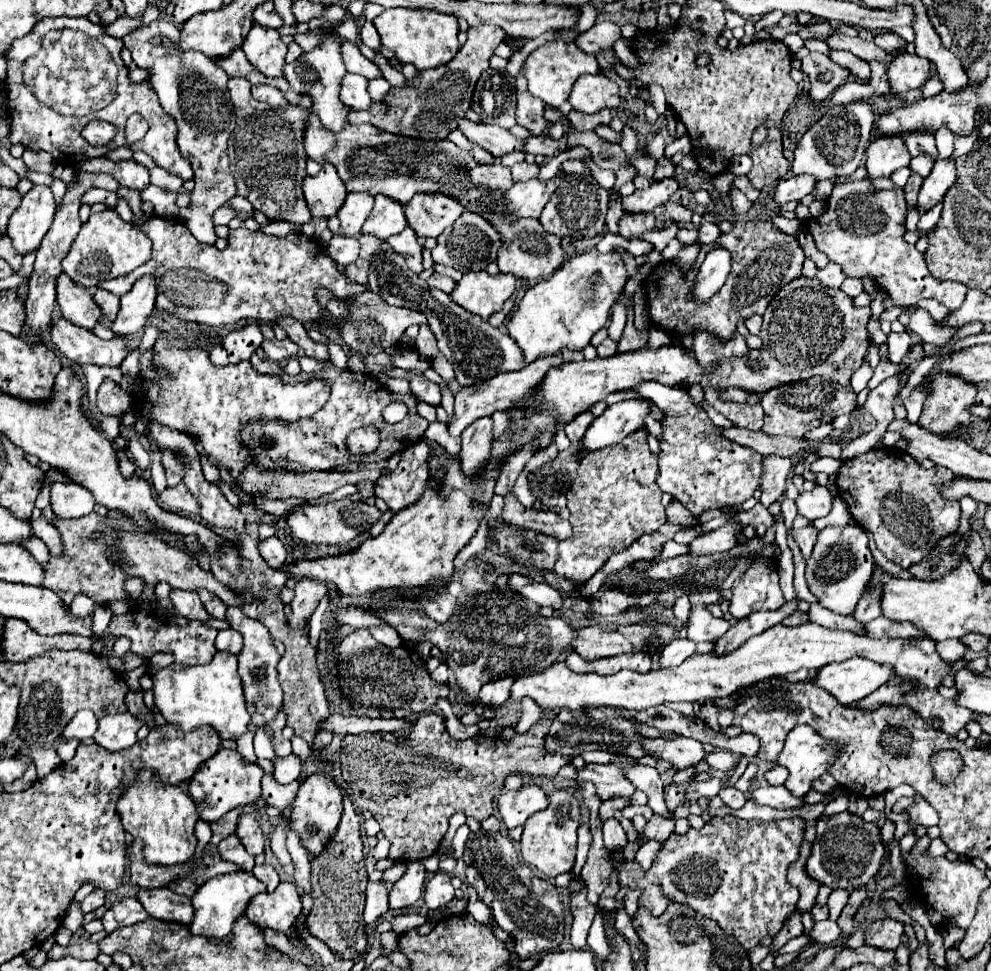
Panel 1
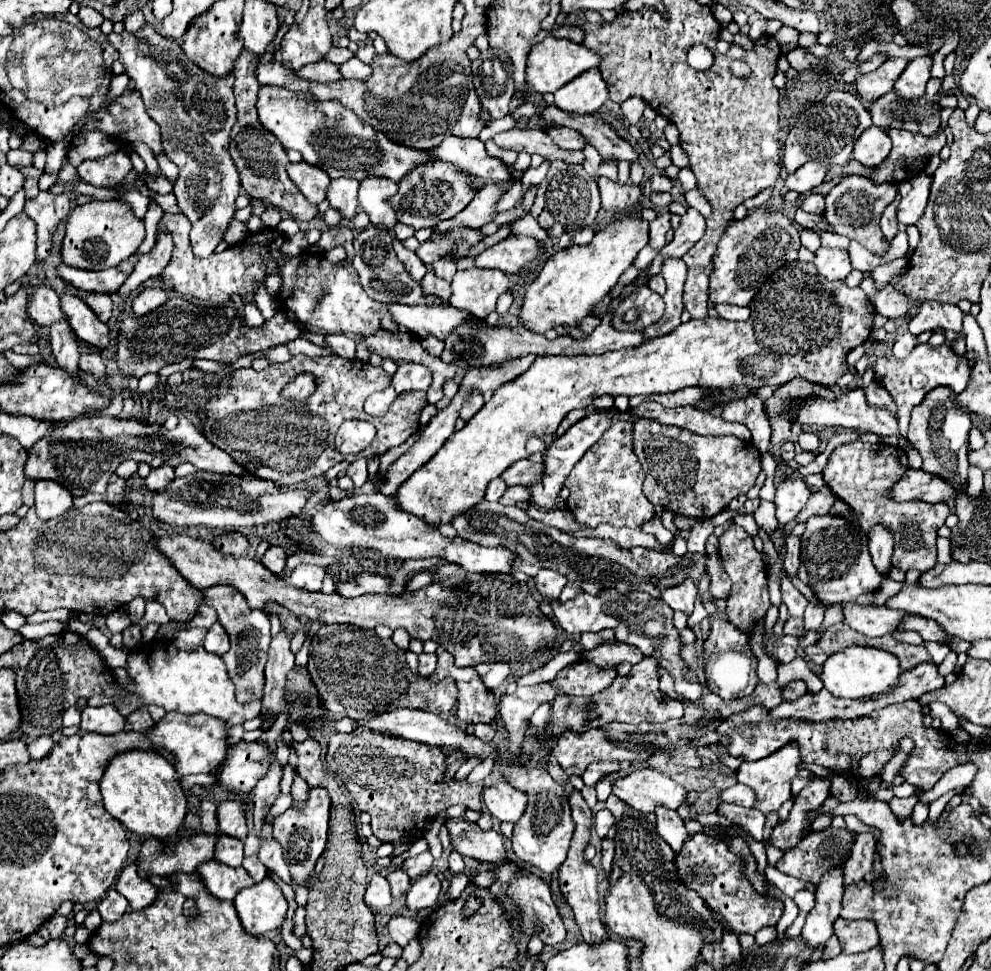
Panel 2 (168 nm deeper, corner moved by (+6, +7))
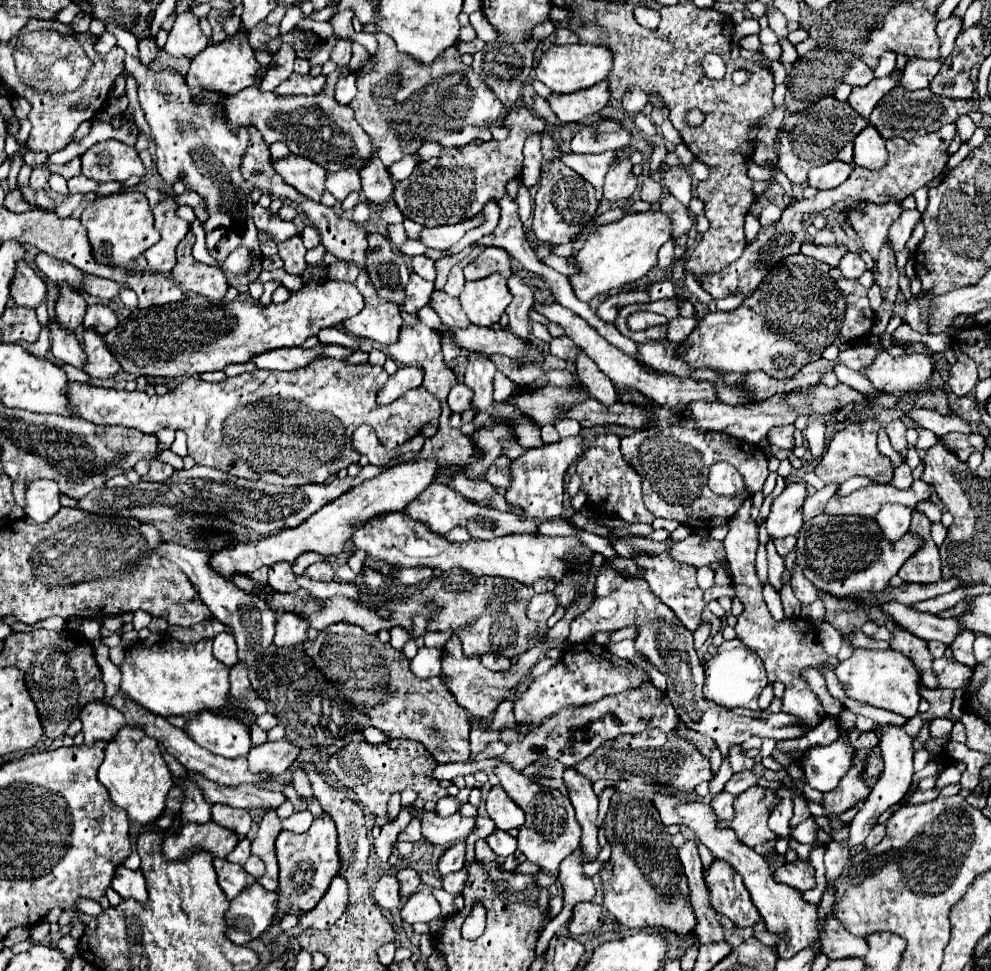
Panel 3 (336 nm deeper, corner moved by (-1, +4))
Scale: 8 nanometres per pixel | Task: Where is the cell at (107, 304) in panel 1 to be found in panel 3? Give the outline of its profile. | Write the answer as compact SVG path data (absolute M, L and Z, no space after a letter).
M94 303L86 307L86 317L84 317L84 327L94 327L98 333L106 335L108 331L112 331L116 327L118 319L114 315L114 311L104 305L104 303Z

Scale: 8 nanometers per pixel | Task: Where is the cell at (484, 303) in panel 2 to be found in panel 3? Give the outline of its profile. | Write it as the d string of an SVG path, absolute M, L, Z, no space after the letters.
M494 273L478 281L466 281L460 293L460 303L470 323L482 327L498 323L500 315L506 311L510 301L512 295L508 291L506 279L500 273Z

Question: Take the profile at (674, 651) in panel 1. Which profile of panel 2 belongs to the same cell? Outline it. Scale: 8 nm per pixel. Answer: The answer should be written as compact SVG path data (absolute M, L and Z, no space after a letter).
M644 657L643 660L632 666L629 674L617 676L609 688L599 692L593 698L579 698L579 696L557 696L551 704L551 716L547 728L541 732L541 750L549 750L549 742L559 738L565 730L581 734L590 729L598 729L609 722L625 722L625 724L639 724L643 720L649 722L665 722L669 718L681 718L683 704L663 696L657 682L657 660Z

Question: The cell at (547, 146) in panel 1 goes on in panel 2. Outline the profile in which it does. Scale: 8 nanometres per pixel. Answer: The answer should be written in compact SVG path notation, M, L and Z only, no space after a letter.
M551 128L549 136L565 150L583 150L587 146L587 138L573 128Z

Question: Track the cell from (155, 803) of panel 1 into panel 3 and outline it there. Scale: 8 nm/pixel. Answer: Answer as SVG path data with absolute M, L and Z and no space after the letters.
M120 729L118 737L114 737L106 745L104 763L98 769L98 781L108 789L110 799L122 807L130 819L140 825L148 825L158 821L166 811L166 797L170 787L174 785L172 773L162 759L156 739L150 739L142 733L142 729Z

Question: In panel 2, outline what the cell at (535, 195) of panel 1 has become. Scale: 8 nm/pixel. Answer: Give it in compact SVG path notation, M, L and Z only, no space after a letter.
M485 184L475 198L465 206L463 212L459 212L455 218L439 222L437 224L437 232L449 232L455 226L465 226L465 228L481 228L487 222L491 222L497 214L495 214L495 202L499 200L499 196L505 192L503 186L499 184Z

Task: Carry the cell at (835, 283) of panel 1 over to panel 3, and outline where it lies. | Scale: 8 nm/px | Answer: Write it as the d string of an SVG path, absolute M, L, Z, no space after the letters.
M848 251L848 253L840 259L838 269L842 271L842 275L844 275L846 279L858 279L858 277L866 271L866 265L864 265L864 261L862 261L862 257L860 257L858 253L850 253L850 251Z

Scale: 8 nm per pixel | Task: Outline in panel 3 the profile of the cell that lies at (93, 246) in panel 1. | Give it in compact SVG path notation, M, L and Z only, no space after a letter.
M138 191L116 193L116 195L106 195L106 197L94 199L82 211L80 221L88 231L92 255L102 265L124 267L130 261L138 259L152 245L156 245L156 241L160 239L160 235L154 229L152 209L148 205L148 199L144 197L144 193L138 193Z

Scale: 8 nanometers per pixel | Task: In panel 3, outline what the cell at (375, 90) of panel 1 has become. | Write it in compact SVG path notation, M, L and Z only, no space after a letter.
M348 73L336 81L336 101L350 103L354 95L356 95L356 75Z

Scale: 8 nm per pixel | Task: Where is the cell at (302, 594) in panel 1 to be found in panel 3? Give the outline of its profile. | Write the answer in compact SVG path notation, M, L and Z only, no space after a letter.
M320 561L320 563L310 565L304 571L304 577L310 577L314 581L332 581L334 579L334 567L330 561Z

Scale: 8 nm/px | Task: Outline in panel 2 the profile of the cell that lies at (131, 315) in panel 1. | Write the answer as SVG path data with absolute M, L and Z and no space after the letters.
M161 232L159 238L157 238L155 248L149 254L139 258L139 262L133 268L133 272L127 276L125 284L119 288L121 294L131 294L145 280L151 280L157 274L161 274L165 270L165 266L169 264L169 260L171 260L171 250L173 250L171 234L169 232Z

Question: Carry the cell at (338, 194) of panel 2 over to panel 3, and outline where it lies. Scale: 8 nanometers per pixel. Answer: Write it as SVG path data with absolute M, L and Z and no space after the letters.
M342 169L340 173L330 173L326 179L326 191L330 191L338 203L342 203L352 191L362 191L360 175L352 169Z

